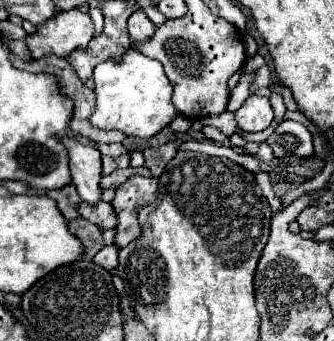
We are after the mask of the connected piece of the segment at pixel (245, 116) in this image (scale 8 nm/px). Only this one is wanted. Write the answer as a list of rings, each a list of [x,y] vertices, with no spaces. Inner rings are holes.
[[[251,95],[239,111],[235,111],[235,119],[237,119],[237,125],[243,129],[243,131],[251,131],[251,133],[257,133],[257,131],[263,131],[271,125],[273,121],[273,109],[271,109],[271,103],[267,97],[259,97],[259,95]]]

